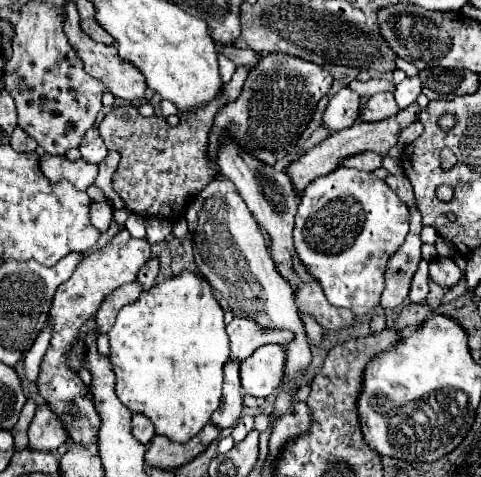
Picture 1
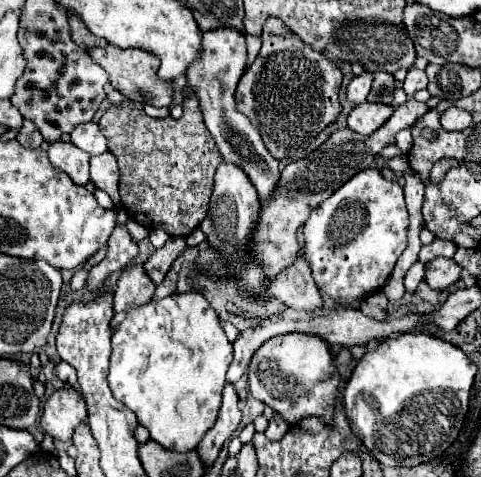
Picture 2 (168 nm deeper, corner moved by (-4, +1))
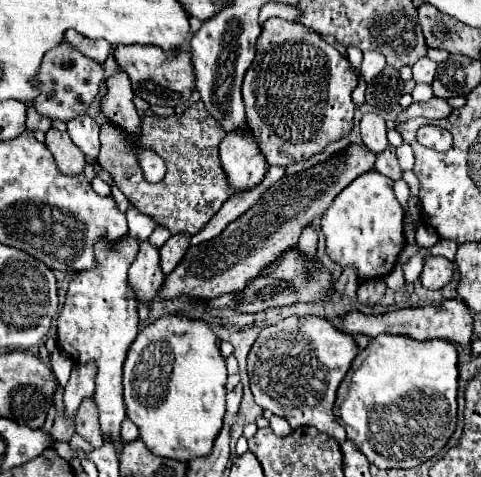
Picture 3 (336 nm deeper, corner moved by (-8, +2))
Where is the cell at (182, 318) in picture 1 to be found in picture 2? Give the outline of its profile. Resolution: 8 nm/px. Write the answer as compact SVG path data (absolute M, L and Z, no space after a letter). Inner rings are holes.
M198 292L172 294L162 300L152 300L144 306L132 308L126 320L112 336L112 358L108 384L112 394L126 404L148 428L150 438L166 450L188 452L194 450L200 438L214 426L222 404L222 390L226 386L226 370L232 362L232 344L228 342L222 324L208 300Z

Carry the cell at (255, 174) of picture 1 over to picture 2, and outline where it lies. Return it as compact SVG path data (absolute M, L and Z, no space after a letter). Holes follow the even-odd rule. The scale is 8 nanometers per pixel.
M228 26L220 30L208 30L202 34L200 58L196 58L196 62L192 62L192 66L188 68L186 80L200 102L204 124L214 136L224 160L240 166L256 186L260 200L266 202L276 188L276 182L280 178L280 168L278 168L278 160L274 160L272 154L266 150L258 130L248 122L244 114L236 110L234 104L236 84L246 70L246 62L248 62L246 34L242 30L232 30Z

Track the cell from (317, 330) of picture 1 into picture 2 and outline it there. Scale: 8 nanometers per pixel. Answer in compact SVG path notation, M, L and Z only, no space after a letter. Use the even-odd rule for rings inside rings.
M298 254L296 262L292 262L288 270L282 270L280 276L268 282L268 294L294 310L320 310L322 308L320 290L302 254Z

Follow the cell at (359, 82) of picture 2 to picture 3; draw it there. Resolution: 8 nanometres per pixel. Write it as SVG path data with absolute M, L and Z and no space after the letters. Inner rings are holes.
M364 53L364 61L362 61L362 67L360 67L360 75L364 77L366 83L370 83L382 69L384 69L386 61L380 53Z

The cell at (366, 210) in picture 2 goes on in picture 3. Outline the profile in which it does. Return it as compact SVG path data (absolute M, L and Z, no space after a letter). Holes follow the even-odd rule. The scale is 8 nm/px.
M368 171L352 181L322 215L326 253L340 267L354 267L360 281L388 275L406 245L404 209L398 203L392 185L394 181L382 173Z

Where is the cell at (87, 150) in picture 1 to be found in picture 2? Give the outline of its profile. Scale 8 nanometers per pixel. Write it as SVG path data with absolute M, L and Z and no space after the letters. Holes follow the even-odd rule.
M86 122L82 126L76 126L70 136L72 136L72 144L88 154L104 154L108 150L106 138L98 130L96 122Z

